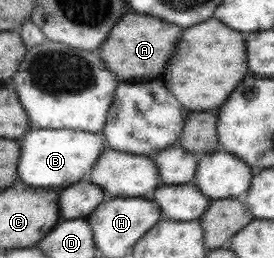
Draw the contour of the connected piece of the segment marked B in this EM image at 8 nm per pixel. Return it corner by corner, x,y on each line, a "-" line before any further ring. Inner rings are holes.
31,128
18,141
21,153
17,182
31,187
65,189
83,179
95,165
95,159
107,148
100,133
85,133
72,129

